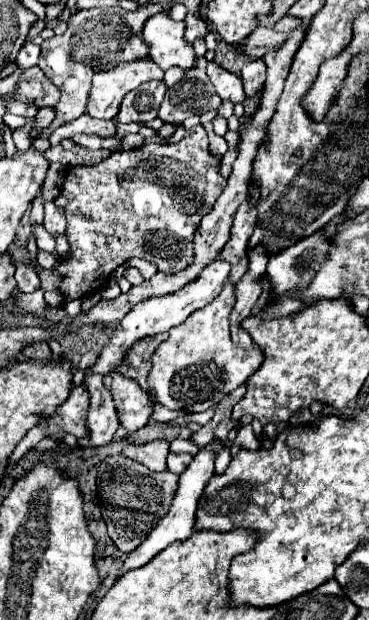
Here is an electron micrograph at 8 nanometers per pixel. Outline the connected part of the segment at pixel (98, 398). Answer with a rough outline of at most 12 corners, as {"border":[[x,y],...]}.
{"border":[[86,369],[92,393],[88,409],[90,445],[112,441],[120,427],[112,395]]}

